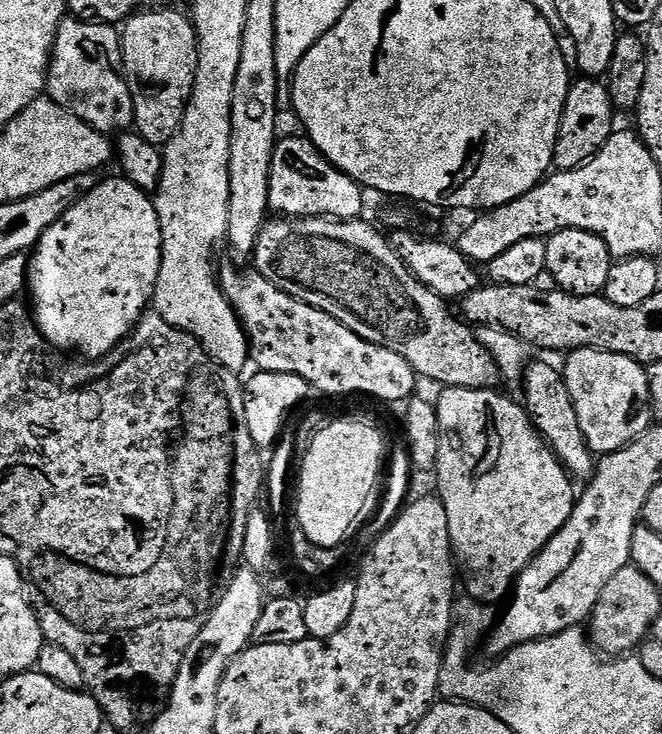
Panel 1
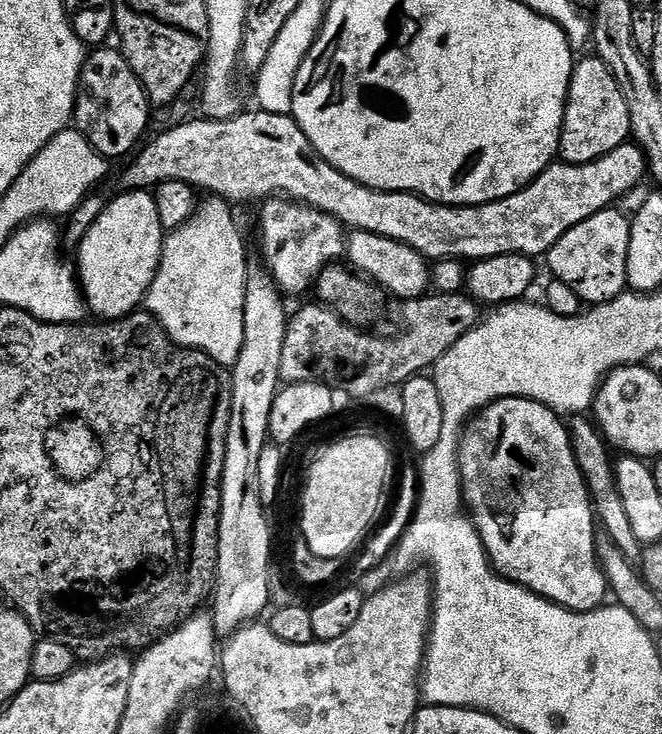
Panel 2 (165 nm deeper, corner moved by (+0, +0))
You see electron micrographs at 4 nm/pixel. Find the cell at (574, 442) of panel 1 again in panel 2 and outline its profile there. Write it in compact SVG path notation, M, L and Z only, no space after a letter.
M573 415L568 422L569 437L572 440L572 450L575 454L575 460L579 464L579 469L583 472L584 481L587 482L589 496L592 498L593 509L603 531L614 542L616 547L627 558L628 564L632 567L639 567L641 554L644 546L640 544L634 532L627 521L626 510L623 509L622 500L620 499L615 479L615 469L612 465L612 458L609 458L609 447L599 429L593 424L591 419L585 415Z

